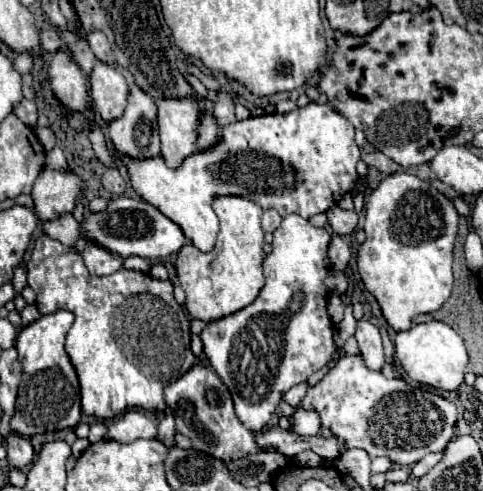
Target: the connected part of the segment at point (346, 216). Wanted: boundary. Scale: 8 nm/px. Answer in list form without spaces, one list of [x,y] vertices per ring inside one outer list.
[[[333,206],[325,214],[327,214],[329,226],[333,228],[335,234],[345,236],[345,234],[355,232],[355,228],[357,228],[357,212],[355,210],[343,210],[339,206]]]

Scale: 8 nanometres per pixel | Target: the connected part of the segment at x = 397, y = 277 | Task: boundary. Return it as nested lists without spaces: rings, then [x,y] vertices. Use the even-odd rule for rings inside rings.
[[[399,172],[387,176],[365,204],[365,242],[357,250],[357,268],[395,332],[409,330],[413,318],[441,308],[453,286],[453,242],[459,214],[453,202],[427,180]]]

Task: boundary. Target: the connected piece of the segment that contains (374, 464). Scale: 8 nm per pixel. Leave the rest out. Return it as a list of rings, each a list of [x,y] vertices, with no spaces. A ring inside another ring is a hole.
[[[379,456],[379,458],[373,458],[371,460],[371,474],[377,474],[377,472],[387,472],[393,468],[393,462],[391,458],[387,456]]]

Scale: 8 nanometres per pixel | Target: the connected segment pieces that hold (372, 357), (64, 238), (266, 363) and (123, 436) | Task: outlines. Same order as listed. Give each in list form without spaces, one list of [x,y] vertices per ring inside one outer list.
[[[359,320],[355,338],[359,342],[359,350],[365,360],[365,366],[369,370],[381,370],[385,360],[383,360],[383,342],[381,342],[379,328],[369,320]]]
[[[61,214],[57,220],[43,222],[43,232],[69,248],[81,236],[81,224],[73,218],[73,214]]]
[[[285,216],[281,226],[273,232],[273,250],[265,256],[263,262],[263,274],[265,274],[265,286],[261,288],[259,296],[245,308],[223,316],[219,320],[209,322],[209,326],[201,332],[203,350],[215,368],[217,376],[225,382],[229,388],[237,418],[243,422],[245,428],[251,432],[263,432],[267,422],[271,420],[277,404],[281,402],[283,394],[297,386],[299,382],[305,382],[311,374],[321,370],[333,350],[333,322],[327,316],[327,288],[323,284],[327,272],[329,272],[329,260],[327,260],[327,246],[329,246],[329,232],[325,228],[311,226],[301,216]]]
[[[129,410],[109,422],[107,438],[121,444],[133,442],[137,438],[157,438],[157,426],[139,410]]]

